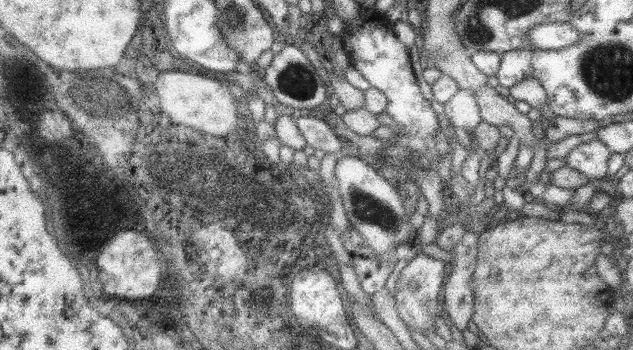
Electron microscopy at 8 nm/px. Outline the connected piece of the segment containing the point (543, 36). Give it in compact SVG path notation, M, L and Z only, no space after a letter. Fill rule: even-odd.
M569 22L544 23L536 25L527 33L530 50L554 51L572 45L579 35Z

